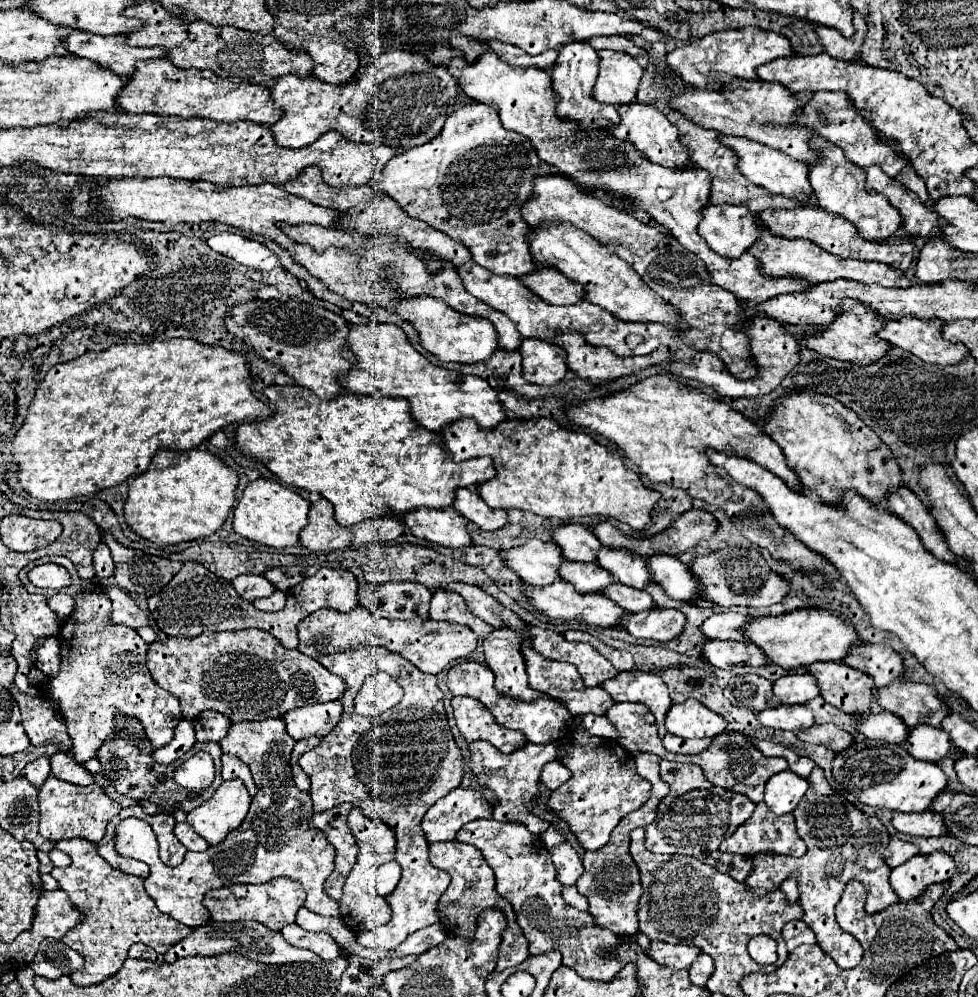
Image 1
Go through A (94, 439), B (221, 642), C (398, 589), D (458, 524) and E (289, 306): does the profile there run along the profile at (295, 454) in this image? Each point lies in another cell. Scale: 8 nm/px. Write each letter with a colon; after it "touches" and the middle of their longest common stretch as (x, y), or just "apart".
A: touches (261, 419)
B: apart
C: apart
D: touches (427, 508)
E: touches (316, 394)

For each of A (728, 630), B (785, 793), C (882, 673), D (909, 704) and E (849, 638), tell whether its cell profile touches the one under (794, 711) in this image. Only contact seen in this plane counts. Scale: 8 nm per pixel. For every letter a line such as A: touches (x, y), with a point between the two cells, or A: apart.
A: apart
B: apart
C: apart
D: apart
E: apart

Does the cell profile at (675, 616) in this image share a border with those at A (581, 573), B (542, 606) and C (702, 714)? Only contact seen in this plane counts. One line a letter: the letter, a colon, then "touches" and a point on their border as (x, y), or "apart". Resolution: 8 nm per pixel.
A: apart
B: touches (619, 619)
C: apart

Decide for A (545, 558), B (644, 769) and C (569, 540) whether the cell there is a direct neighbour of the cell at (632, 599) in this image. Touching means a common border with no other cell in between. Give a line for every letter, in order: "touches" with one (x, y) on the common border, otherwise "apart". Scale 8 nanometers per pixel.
A: apart
B: apart
C: apart

